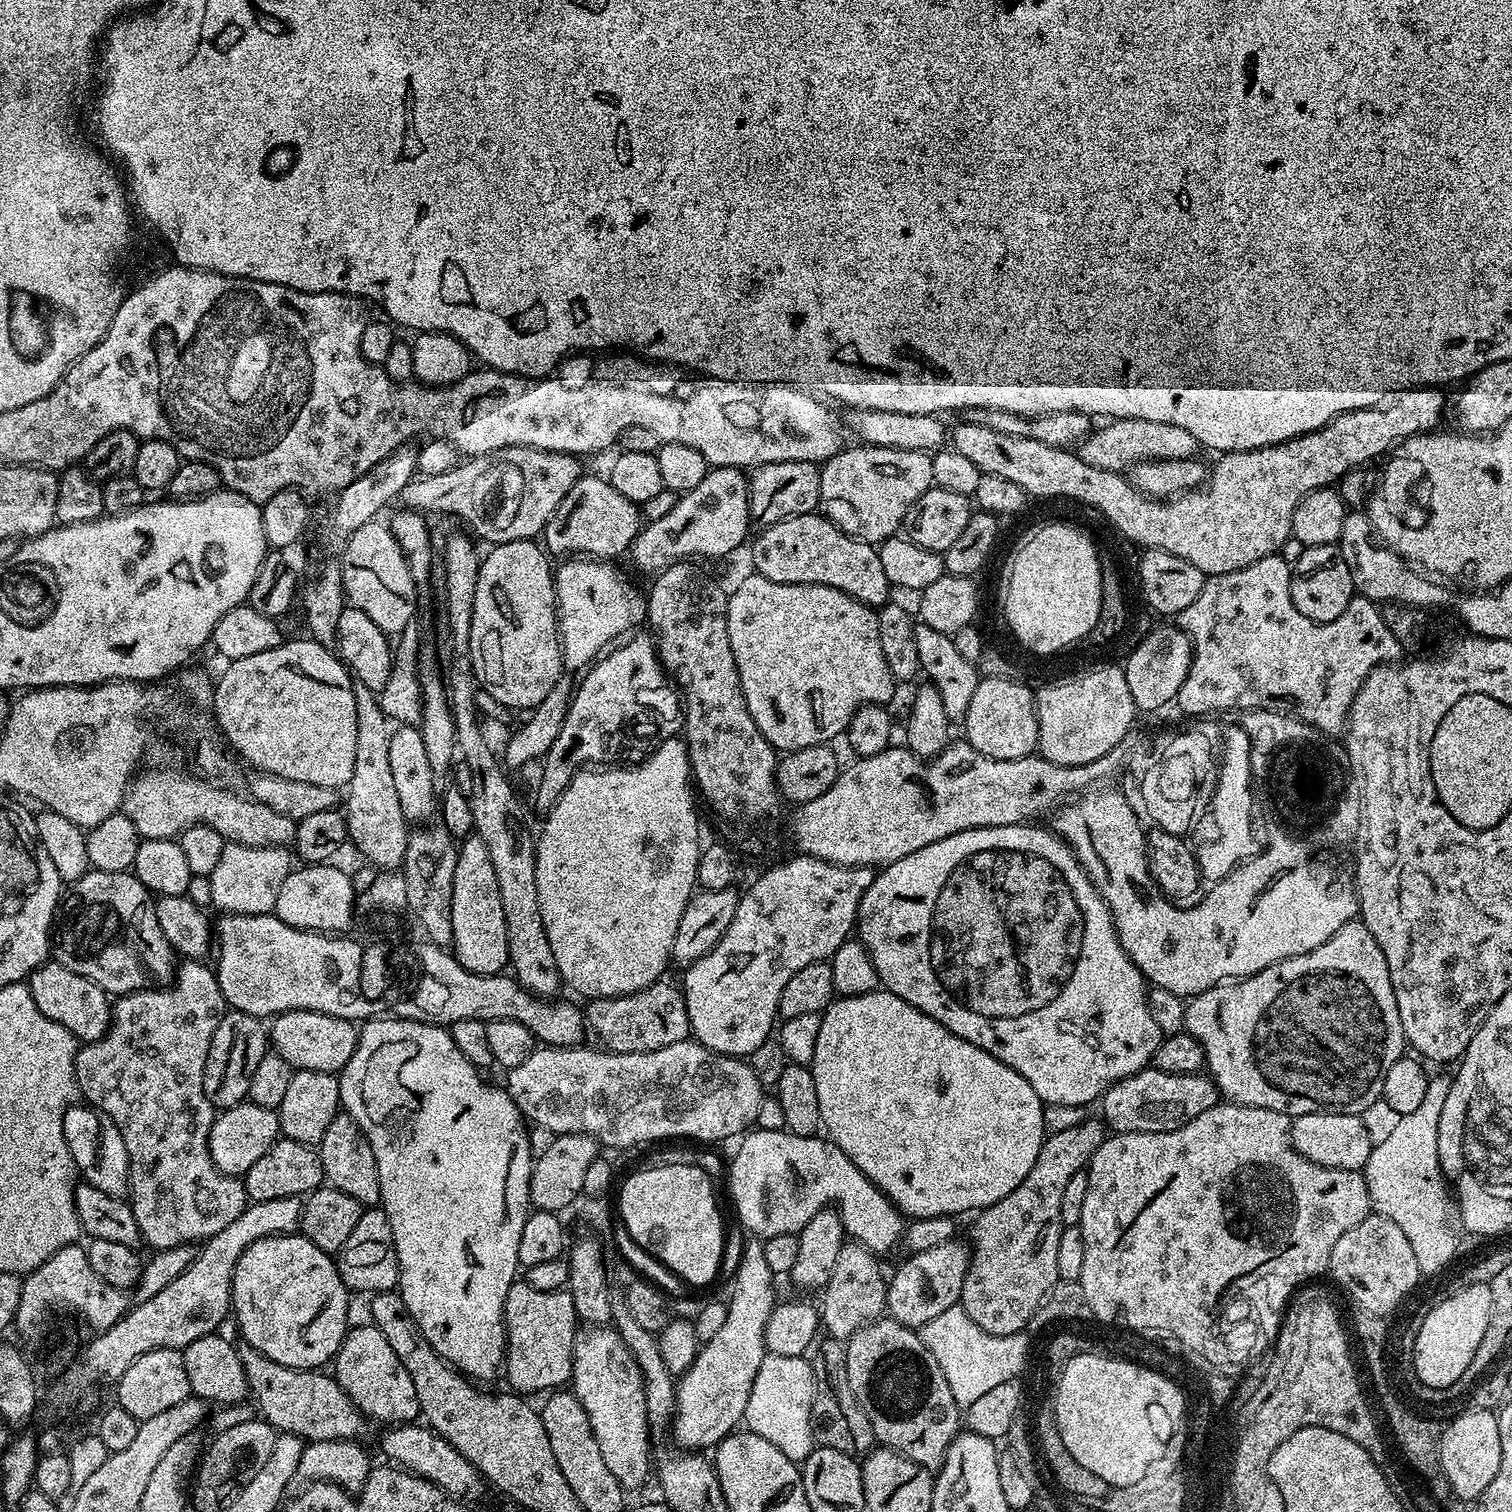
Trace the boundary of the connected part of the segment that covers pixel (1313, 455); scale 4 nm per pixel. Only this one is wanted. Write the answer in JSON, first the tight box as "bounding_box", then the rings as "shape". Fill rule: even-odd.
{"bounding_box":[950,386,1445,577],"shape":[[[1440,386],[1406,388],[1395,393],[1383,406],[1344,412],[1326,426],[1298,438],[1290,438],[1281,444],[1258,450],[1225,452],[1213,468],[1211,465],[1200,487],[1171,498],[1143,496],[1121,473],[1086,466],[1086,462],[1082,462],[1075,451],[1046,446],[1046,442],[1030,438],[1014,438],[1014,434],[998,434],[998,430],[990,430],[990,426],[961,422],[956,429],[951,429],[950,444],[958,454],[970,458],[970,462],[974,462],[974,466],[978,466],[982,474],[989,472],[1007,478],[1017,486],[1022,486],[1022,490],[1032,498],[1065,496],[1068,500],[1089,504],[1090,507],[1097,508],[1126,539],[1141,544],[1141,549],[1157,548],[1178,554],[1178,558],[1186,558],[1190,566],[1198,566],[1198,570],[1209,577],[1242,570],[1262,558],[1277,555],[1281,551],[1280,547],[1289,543],[1294,510],[1298,510],[1298,502],[1302,502],[1306,494],[1335,485],[1347,472],[1363,469],[1363,464],[1368,464],[1371,460],[1379,461],[1387,457],[1393,448],[1397,448],[1411,436],[1439,429],[1440,419],[1444,416],[1444,392],[1445,389]]]}

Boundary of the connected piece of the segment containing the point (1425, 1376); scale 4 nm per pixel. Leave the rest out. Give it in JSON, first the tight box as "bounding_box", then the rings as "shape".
{"bounding_box":[1413,1283,1491,1387],"shape":[[[1490,1283],[1471,1284],[1430,1310],[1418,1330],[1413,1354],[1414,1370],[1421,1382],[1428,1387],[1450,1387],[1466,1374],[1466,1366],[1470,1366],[1470,1358],[1474,1358],[1474,1350],[1478,1350],[1490,1323],[1491,1305]]]}

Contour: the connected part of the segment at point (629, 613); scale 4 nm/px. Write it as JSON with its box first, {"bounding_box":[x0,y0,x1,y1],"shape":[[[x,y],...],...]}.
{"bounding_box":[554,558,646,670],"shape":[[[568,558],[561,564],[564,565],[561,568],[559,565],[554,575],[564,667],[568,670],[571,668],[584,670],[609,645],[627,637],[635,629],[632,628],[635,624],[645,623],[646,596],[615,568],[617,566],[615,563],[595,558]]]}

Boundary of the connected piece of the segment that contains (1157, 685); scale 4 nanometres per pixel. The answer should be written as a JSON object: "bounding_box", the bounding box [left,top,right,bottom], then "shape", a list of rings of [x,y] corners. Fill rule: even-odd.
{"bounding_box":[1122,626,1192,713],"shape":[[[1179,626],[1156,628],[1132,653],[1128,661],[1122,664],[1126,674],[1126,686],[1130,686],[1130,698],[1141,713],[1156,712],[1159,708],[1171,705],[1176,699],[1186,674],[1190,674],[1192,665],[1192,639]]]}

